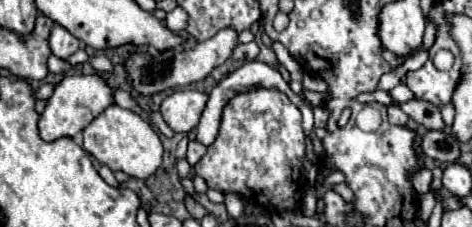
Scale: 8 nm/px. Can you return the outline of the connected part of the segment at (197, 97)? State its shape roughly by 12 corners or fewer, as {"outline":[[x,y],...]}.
{"outline":[[179,90],[161,102],[173,132],[197,126],[207,94]]}

